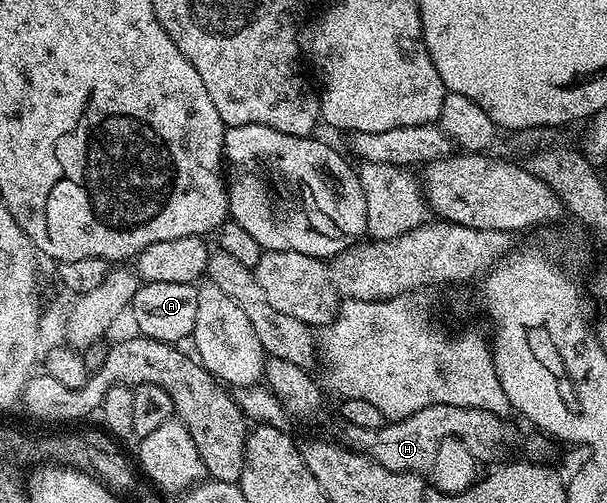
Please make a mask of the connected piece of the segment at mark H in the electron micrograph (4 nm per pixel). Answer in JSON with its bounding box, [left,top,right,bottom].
[344,404,518,476]

